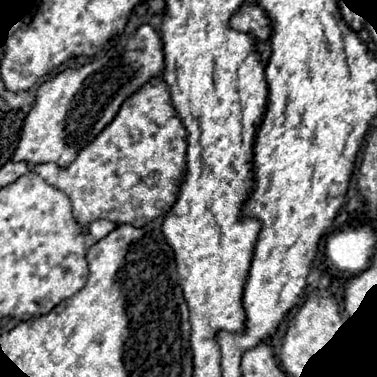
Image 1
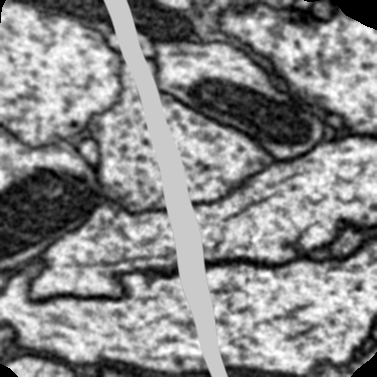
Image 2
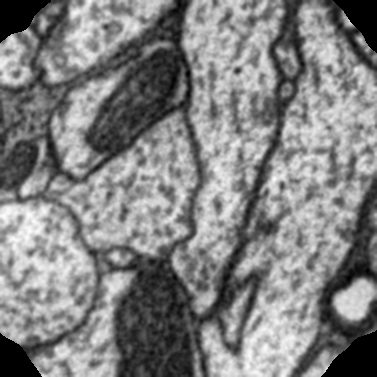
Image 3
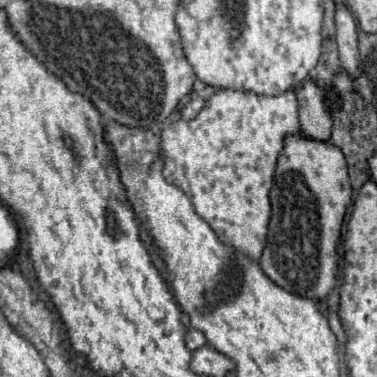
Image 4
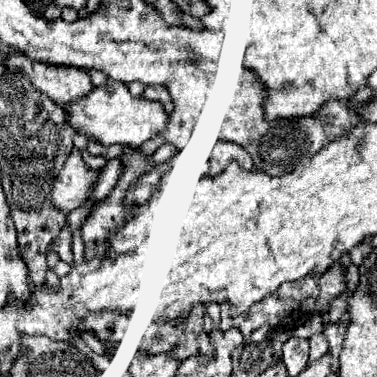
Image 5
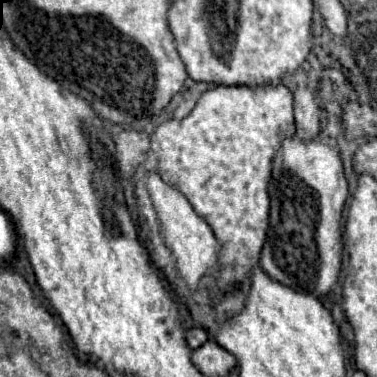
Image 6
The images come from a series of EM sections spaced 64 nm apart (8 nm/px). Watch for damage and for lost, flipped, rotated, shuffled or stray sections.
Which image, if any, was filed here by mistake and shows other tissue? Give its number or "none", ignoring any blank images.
5

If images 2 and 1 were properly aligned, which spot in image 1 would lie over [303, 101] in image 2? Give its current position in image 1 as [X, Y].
[114, 28]

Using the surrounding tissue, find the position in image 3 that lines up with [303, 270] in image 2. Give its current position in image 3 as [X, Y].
[294, 109]

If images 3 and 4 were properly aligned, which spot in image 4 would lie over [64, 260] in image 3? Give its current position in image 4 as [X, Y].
[232, 62]

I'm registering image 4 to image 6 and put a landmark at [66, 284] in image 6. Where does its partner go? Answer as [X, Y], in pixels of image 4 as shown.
[65, 281]

